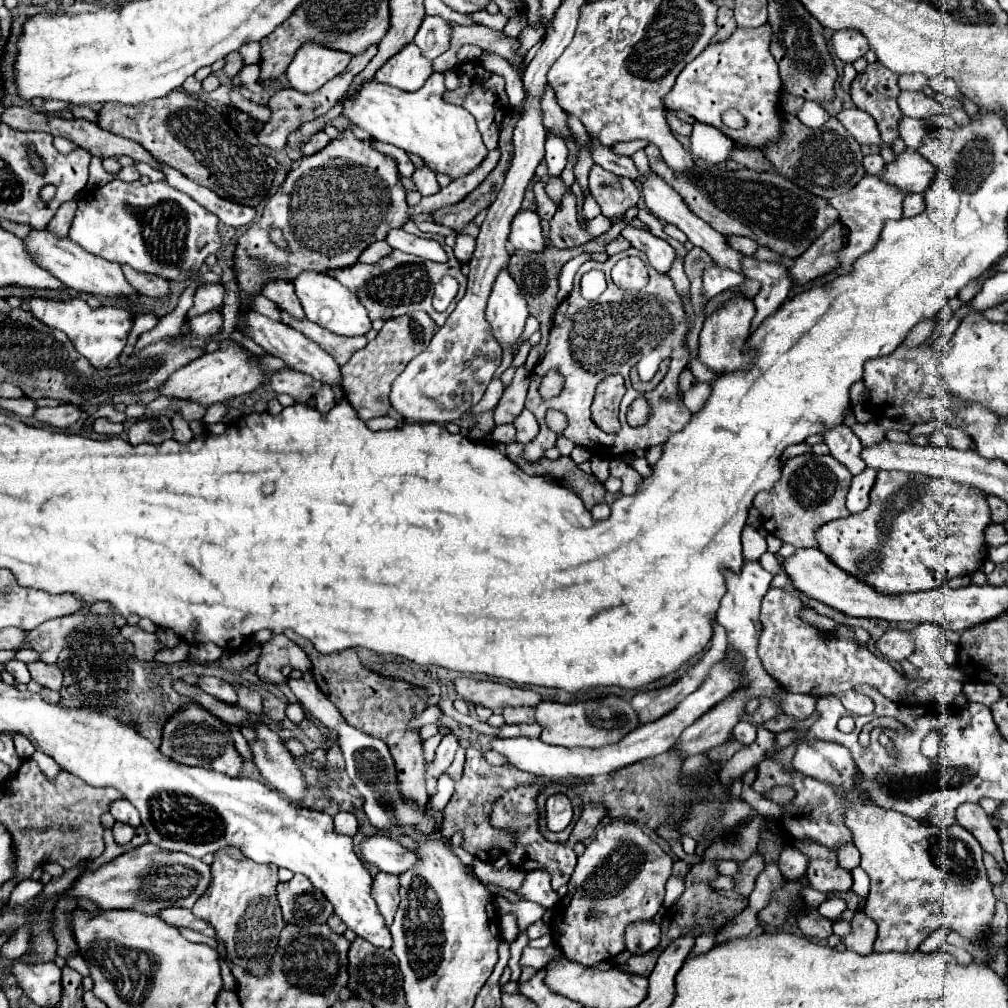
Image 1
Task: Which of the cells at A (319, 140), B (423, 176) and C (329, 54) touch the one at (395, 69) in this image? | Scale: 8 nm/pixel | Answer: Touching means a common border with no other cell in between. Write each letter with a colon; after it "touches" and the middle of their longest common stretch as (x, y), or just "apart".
A: apart
B: apart
C: apart

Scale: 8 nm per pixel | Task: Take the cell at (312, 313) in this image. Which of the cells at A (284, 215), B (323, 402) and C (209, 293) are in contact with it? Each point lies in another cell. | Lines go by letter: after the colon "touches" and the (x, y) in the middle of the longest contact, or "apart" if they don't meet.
A: touches (308, 269)
B: apart
C: apart

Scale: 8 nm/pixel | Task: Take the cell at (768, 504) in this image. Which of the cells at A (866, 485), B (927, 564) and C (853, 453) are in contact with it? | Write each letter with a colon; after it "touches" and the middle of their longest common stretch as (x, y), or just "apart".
A: touches (846, 496)
B: touches (826, 523)
C: touches (842, 464)

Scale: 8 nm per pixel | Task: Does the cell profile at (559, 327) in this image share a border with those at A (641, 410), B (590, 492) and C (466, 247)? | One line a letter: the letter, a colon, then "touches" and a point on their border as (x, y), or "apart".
A: touches (648, 413)
B: touches (528, 461)
C: apart

